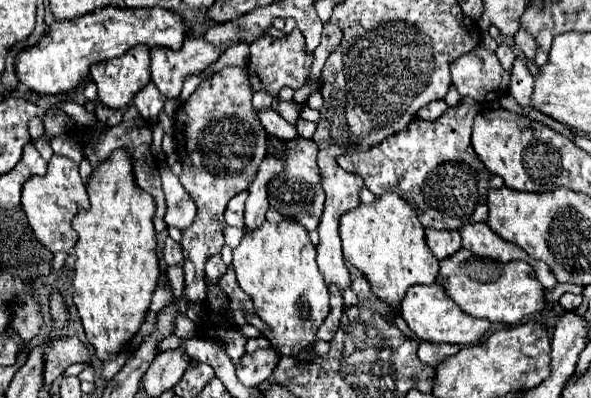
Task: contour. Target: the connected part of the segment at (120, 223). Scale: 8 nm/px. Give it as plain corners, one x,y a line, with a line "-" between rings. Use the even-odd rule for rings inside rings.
126,148
114,150
102,164
98,164
86,184
90,208
80,210
72,222
78,232
74,246
76,276
74,276
74,304
82,318
88,342
96,348
96,356
104,362
114,358
124,342
128,342
140,328
150,296
160,276
156,254
154,198
138,188
134,180
134,162

